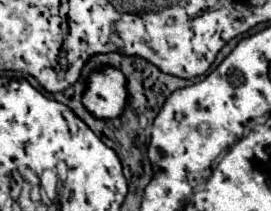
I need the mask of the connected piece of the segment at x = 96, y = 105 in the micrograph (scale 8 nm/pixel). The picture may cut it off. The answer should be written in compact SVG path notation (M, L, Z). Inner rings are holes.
M102 67L90 75L82 101L94 117L114 119L122 113L126 97L128 93L124 75L118 69Z

